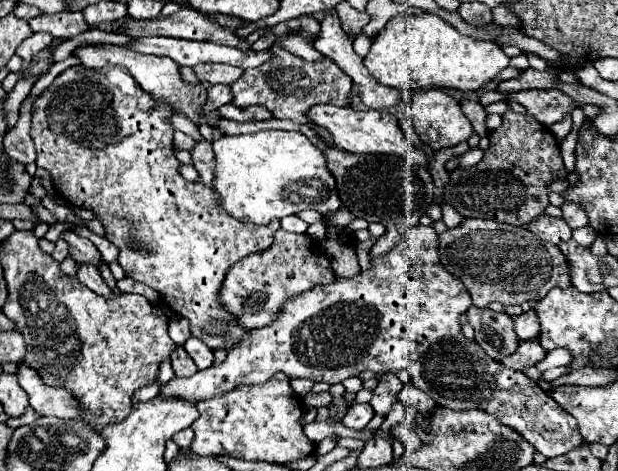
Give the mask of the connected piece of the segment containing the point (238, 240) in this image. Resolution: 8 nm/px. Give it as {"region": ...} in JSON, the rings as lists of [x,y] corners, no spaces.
{"region":[[[71,67],[71,69],[63,71],[59,77],[55,77],[51,87],[35,99],[31,115],[33,115],[31,117],[31,139],[33,139],[35,151],[37,151],[37,159],[35,159],[37,167],[43,167],[51,173],[57,193],[67,203],[91,209],[95,213],[95,217],[105,227],[105,237],[119,249],[117,261],[123,267],[125,275],[157,289],[161,293],[165,305],[169,305],[175,315],[189,319],[191,335],[199,337],[209,349],[227,349],[229,351],[233,345],[237,345],[237,341],[241,341],[241,337],[247,333],[247,329],[237,325],[235,317],[229,317],[229,313],[223,313],[223,309],[219,307],[217,293],[221,289],[221,281],[225,279],[225,269],[229,269],[229,265],[237,263],[241,257],[245,257],[253,251],[265,251],[273,243],[273,235],[281,227],[279,219],[273,219],[269,225],[245,225],[243,221],[233,221],[233,217],[225,217],[225,213],[217,213],[217,205],[213,205],[213,201],[211,201],[213,191],[201,183],[185,181],[179,173],[179,161],[173,155],[173,127],[169,123],[169,117],[173,113],[169,113],[169,109],[161,109],[159,105],[153,105],[153,99],[145,97],[145,93],[141,93],[141,87],[137,85],[137,81],[133,81],[133,77],[129,77],[129,73],[125,73],[125,69],[113,67],[113,69],[95,71],[95,69],[87,69],[87,67]]]}

